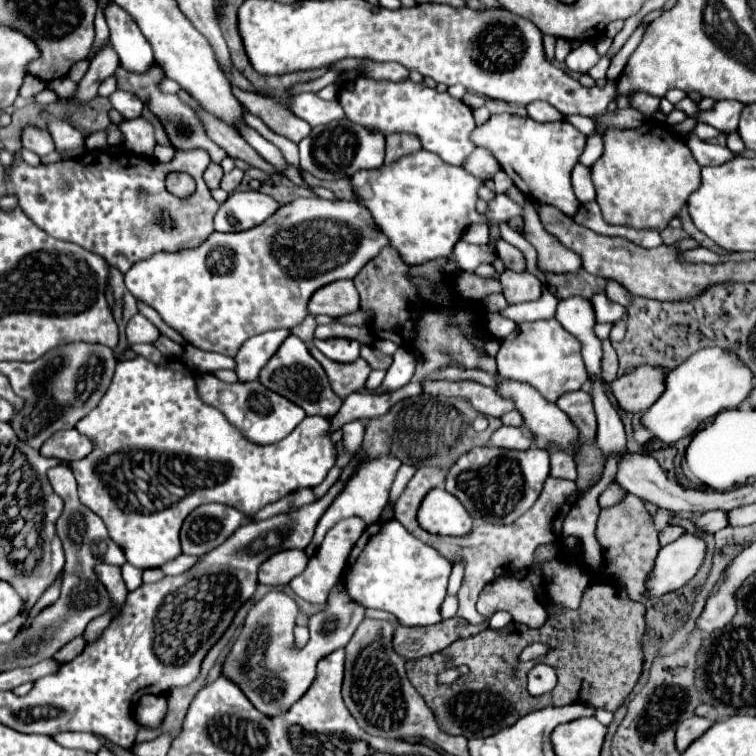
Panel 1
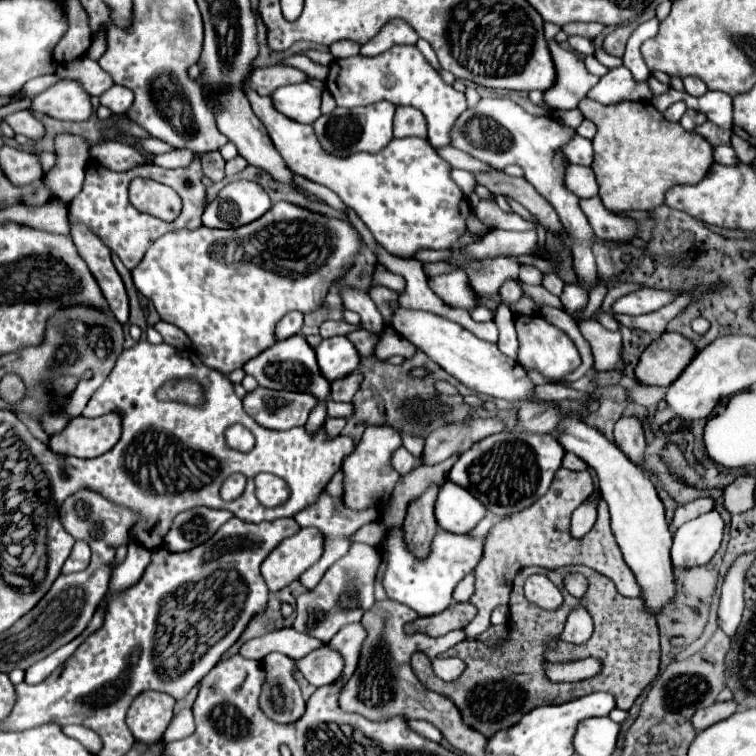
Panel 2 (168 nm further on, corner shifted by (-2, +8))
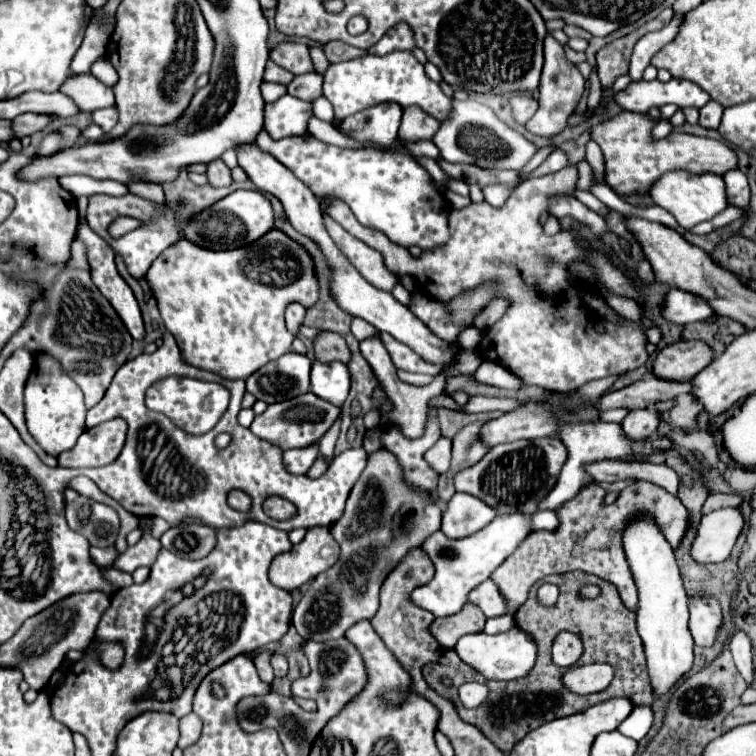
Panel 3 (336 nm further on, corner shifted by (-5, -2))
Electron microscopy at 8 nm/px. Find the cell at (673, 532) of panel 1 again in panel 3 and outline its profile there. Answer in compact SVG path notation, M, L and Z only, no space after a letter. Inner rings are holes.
M711 494L703 506L703 514L717 510L721 506L739 506L743 502L743 496L739 494Z

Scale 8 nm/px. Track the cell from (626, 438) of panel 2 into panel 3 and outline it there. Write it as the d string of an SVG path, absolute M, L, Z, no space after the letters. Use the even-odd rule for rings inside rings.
M649 408L631 410L623 420L623 430L633 440L653 436L657 432L657 426L659 426L659 414Z

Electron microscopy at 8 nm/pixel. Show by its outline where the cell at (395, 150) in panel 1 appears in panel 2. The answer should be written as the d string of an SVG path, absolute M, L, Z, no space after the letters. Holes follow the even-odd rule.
M398 108L394 116L394 138L418 136L426 138L426 120L416 108Z

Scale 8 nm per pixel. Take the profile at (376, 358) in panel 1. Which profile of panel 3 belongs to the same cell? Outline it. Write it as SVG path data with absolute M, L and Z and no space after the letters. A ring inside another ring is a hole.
M321 332L317 338L313 338L313 352L315 360L323 364L329 364L333 360L349 362L349 348L345 346L345 340L333 332Z

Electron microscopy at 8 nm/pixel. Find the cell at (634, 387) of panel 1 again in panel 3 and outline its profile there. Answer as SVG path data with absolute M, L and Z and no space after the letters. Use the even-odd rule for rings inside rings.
M681 340L663 348L653 364L653 374L665 380L691 380L713 360L713 348L699 340Z

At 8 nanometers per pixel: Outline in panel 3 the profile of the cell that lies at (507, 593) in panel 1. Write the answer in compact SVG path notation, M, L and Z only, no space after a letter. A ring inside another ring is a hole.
M467 602L467 606L459 614L437 618L431 626L431 634L437 638L437 642L441 642L443 648L453 648L461 636L481 632L485 626L485 620L487 618L481 612L481 608Z

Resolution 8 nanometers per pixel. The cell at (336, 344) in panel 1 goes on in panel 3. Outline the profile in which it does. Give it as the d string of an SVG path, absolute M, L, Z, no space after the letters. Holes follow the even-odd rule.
M315 360L311 366L311 392L331 402L333 406L343 406L349 394L347 366L343 362L321 364Z

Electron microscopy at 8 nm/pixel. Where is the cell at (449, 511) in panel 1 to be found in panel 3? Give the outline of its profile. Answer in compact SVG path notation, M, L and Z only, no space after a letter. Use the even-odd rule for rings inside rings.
M457 492L443 514L441 530L449 538L465 538L487 526L495 516L497 512L483 500L471 494Z

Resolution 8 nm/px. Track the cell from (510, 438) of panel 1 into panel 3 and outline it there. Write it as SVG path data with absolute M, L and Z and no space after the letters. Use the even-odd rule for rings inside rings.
M649 376L621 390L607 392L599 400L599 412L609 408L627 408L627 410L647 408L647 406L653 406L655 402L673 400L677 394L689 394L689 392L691 392L691 380L669 382L657 376Z

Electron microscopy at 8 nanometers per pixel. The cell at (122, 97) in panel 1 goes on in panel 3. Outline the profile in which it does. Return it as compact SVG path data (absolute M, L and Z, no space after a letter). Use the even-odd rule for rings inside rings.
M101 108L93 112L93 122L103 130L103 134L109 134L113 126L117 124L117 110L115 108Z

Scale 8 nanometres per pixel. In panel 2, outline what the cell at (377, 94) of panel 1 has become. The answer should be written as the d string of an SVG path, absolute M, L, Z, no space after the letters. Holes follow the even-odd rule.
M394 46L378 56L352 56L344 60L334 60L330 64L330 76L326 86L332 92L338 106L370 106L374 102L386 100L398 106L412 106L420 110L428 122L428 142L434 148L444 148L452 144L452 130L456 120L466 110L466 96L452 86L448 86L438 72L424 60L416 46Z

